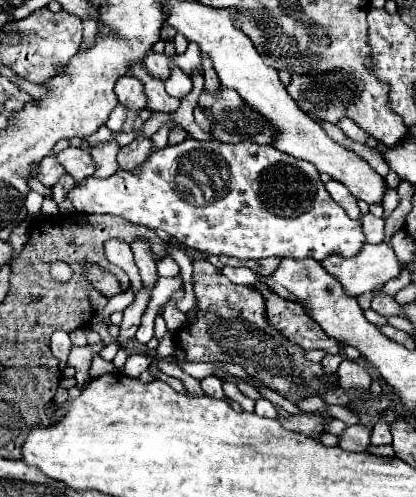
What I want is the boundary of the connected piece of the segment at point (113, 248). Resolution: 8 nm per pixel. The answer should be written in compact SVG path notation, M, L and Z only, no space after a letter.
M109 239L109 241L105 243L105 255L107 255L107 259L109 259L113 265L121 267L121 269L129 275L131 291L133 291L133 293L139 293L139 283L141 283L141 279L139 279L139 269L135 267L133 255L131 255L131 247L129 247L125 241L121 241L121 239Z

